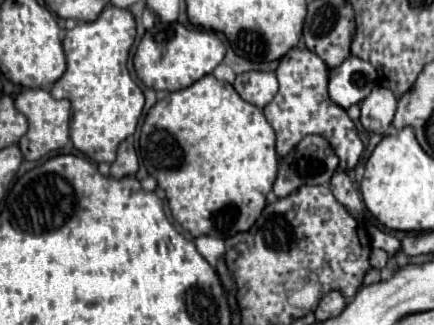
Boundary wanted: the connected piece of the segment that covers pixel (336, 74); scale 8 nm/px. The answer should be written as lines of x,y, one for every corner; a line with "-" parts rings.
350,56
340,66
330,70
328,92
338,106
350,108
352,104
360,104
370,94
376,80
378,74
370,62

